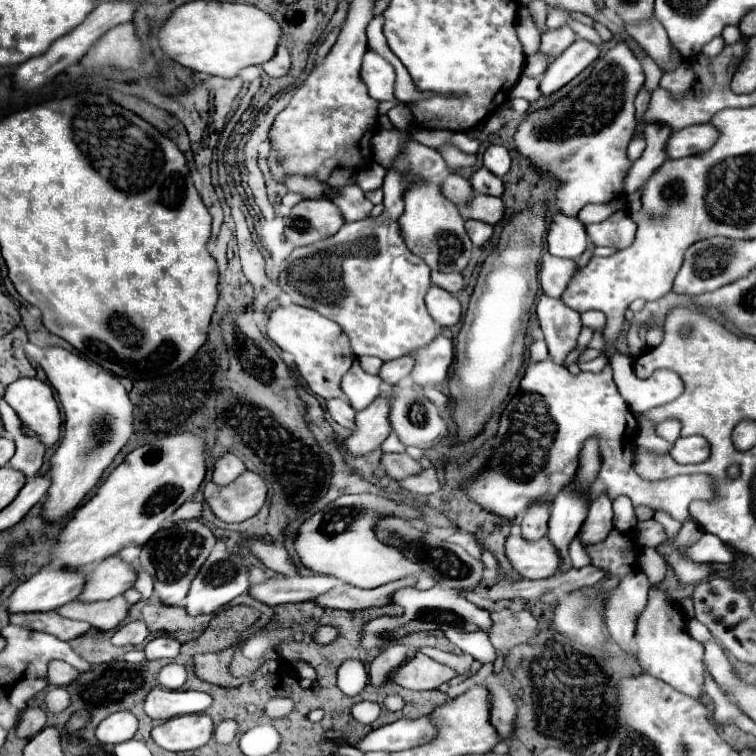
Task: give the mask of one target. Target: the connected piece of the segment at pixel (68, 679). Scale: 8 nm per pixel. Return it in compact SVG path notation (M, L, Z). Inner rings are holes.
M51 660L49 662L49 680L55 686L67 686L79 678L79 670L69 666L67 662L61 660Z

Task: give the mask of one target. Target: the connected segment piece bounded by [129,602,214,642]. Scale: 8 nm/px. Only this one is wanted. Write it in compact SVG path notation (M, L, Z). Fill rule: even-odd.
M137 602L131 606L129 614L139 616L143 614L143 620L147 628L151 630L149 638L159 638L159 636L175 636L179 642L187 642L193 638L199 638L205 628L209 626L214 614L189 616L185 608L177 606L165 606L159 602Z

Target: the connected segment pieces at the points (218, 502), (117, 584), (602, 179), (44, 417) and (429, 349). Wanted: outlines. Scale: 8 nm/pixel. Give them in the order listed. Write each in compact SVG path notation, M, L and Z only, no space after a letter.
M245 470L227 486L205 484L205 502L223 522L243 522L255 516L267 498L267 486L257 472Z
M111 556L85 572L85 588L75 600L95 602L95 600L115 598L127 592L133 586L135 578L137 572L131 564L123 562L117 556Z
M617 42L565 98L549 108L527 112L517 126L515 150L529 160L531 168L559 182L555 202L561 212L577 216L585 204L609 204L613 200L627 204L623 180L633 164L627 158L627 146L637 128L633 100L643 82L645 74L637 56L625 42Z
M19 378L5 392L7 404L17 412L23 428L29 428L47 448L59 440L61 414L53 388L37 378Z
M439 334L427 346L411 350L409 356L415 360L413 370L409 374L413 384L435 386L435 384L447 380L447 370L453 360L453 342L447 336Z

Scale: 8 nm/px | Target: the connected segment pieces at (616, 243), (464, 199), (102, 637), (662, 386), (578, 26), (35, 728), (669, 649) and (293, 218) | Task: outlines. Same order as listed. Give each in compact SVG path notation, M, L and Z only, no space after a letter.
M627 210L613 212L607 220L599 224L589 224L587 234L591 244L595 246L613 246L613 248L627 248L635 240L637 224L631 220Z
M447 174L447 180L443 180L443 194L457 206L465 208L473 198L473 188L471 182L459 174Z
M92 628L87 632L87 636L79 636L77 640L71 640L69 644L75 648L75 652L79 652L91 664L103 664L103 662L119 660L127 652L127 648L113 646L109 638L111 638L111 631L99 632Z
M613 354L611 358L615 384L633 412L647 412L655 406L675 400L683 392L683 382L671 370L659 370L651 378L641 380L631 368L631 358Z
M569 20L567 24L575 32L577 39L585 39L597 45L601 45L603 43L603 41L601 40L598 33L593 27L585 25L575 20Z
M27 708L21 714L21 720L19 720L15 732L17 732L19 738L33 738L35 734L39 734L45 728L45 722L47 722L45 710L41 710L41 708Z
M657 588L649 590L649 602L637 618L635 648L641 668L671 684L675 690L699 698L703 688L703 646L687 634L687 616L677 602L667 602L667 592Z
M301 200L285 218L285 238L293 246L309 246L333 236L343 222L343 216L329 200Z

